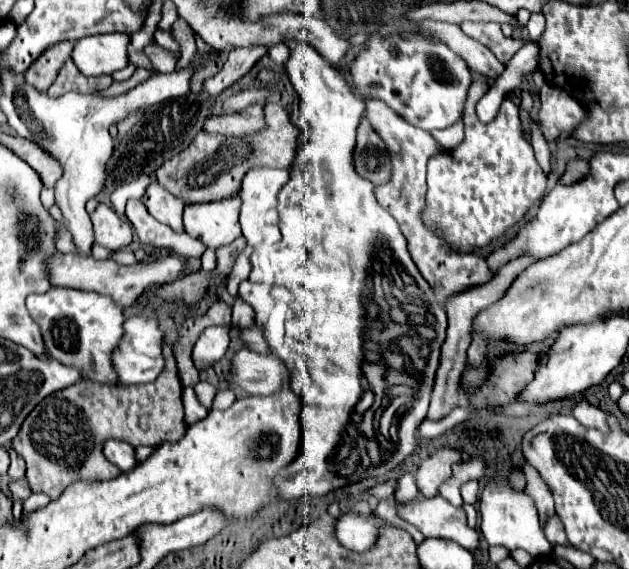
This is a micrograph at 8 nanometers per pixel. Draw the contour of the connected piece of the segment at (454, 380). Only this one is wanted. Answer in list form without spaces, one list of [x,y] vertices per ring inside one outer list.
[[[522,255],[518,259],[512,259],[510,263],[506,263],[504,267],[500,267],[496,271],[496,275],[488,281],[488,283],[482,283],[482,285],[476,285],[476,287],[470,287],[462,293],[456,293],[452,297],[446,299],[444,303],[444,309],[446,309],[446,315],[448,315],[448,335],[446,335],[446,341],[444,341],[444,347],[442,347],[442,357],[440,357],[440,367],[438,367],[438,373],[436,373],[436,385],[434,385],[434,391],[432,391],[432,403],[430,403],[430,409],[428,409],[428,415],[426,419],[432,419],[432,421],[438,421],[438,419],[444,419],[452,413],[452,409],[460,407],[462,405],[462,397],[460,397],[460,377],[464,373],[464,367],[466,367],[466,351],[470,347],[470,341],[472,341],[472,325],[474,325],[474,319],[484,311],[488,309],[494,301],[498,301],[504,291],[510,287],[510,283],[526,269],[530,267],[532,263],[536,263],[538,259],[532,257],[532,255]]]

